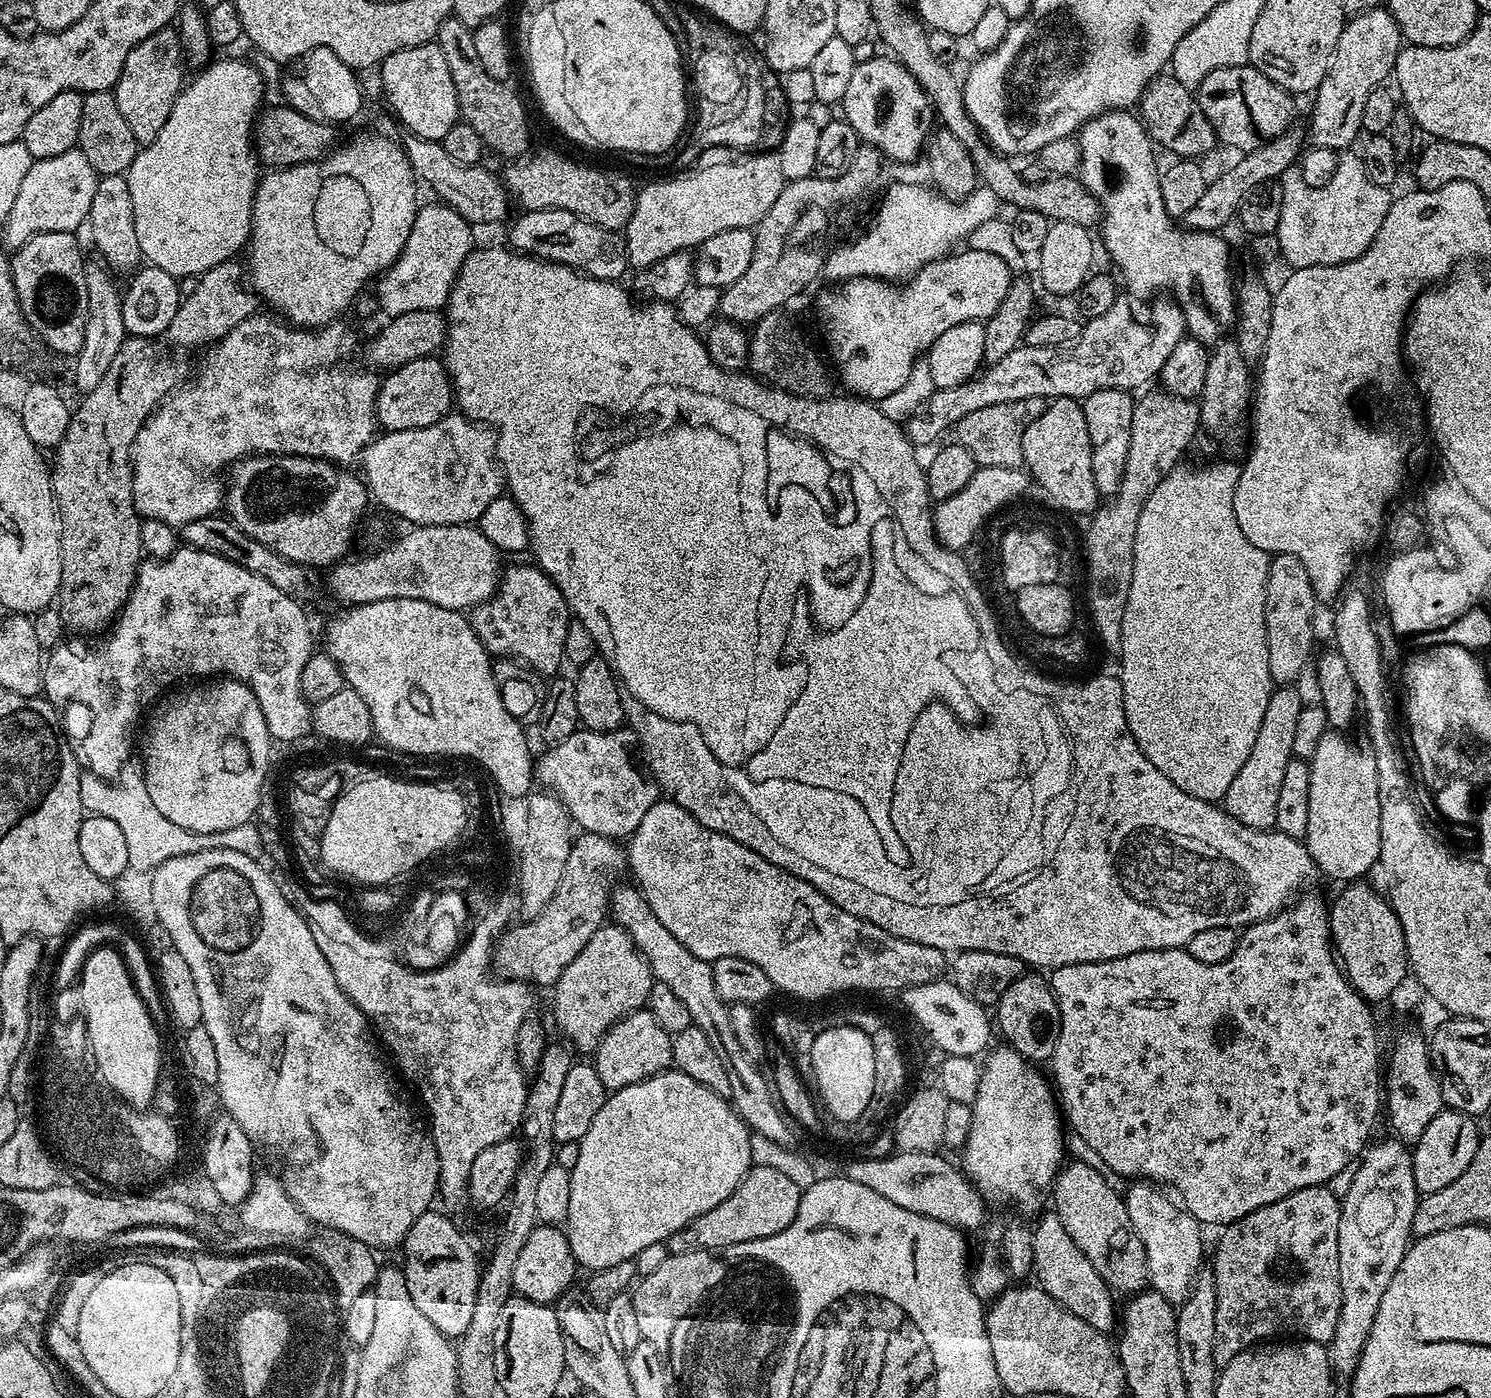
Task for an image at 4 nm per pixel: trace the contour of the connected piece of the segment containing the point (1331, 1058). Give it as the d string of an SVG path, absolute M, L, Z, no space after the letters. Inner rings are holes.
M1303 896L1299 897L1299 899L1301 898L1300 901L1297 899L1295 902L1289 903L1275 916L1270 916L1267 920L1259 920L1256 924L1249 924L1247 928L1243 929L1236 941L1234 954L1230 954L1230 958L1226 958L1226 962L1203 964L1198 962L1198 958L1191 956L1184 948L1163 948L1162 950L1146 950L1138 954L1114 958L1113 960L1099 960L1093 964L1071 964L1070 966L1053 968L1050 972L1052 993L1060 1011L1060 1033L1056 1039L1050 1067L1052 1067L1053 1073L1051 1072L1051 1075L1054 1077L1055 1089L1058 1091L1059 1099L1062 1101L1062 1112L1066 1117L1067 1127L1098 1153L1099 1157L1102 1158L1103 1167L1113 1177L1144 1177L1157 1185L1165 1186L1164 1184L1169 1184L1170 1187L1176 1188L1177 1193L1175 1192L1175 1195L1178 1197L1184 1211L1189 1212L1201 1226L1208 1226L1208 1224L1230 1225L1238 1218L1246 1218L1246 1214L1250 1214L1262 1206L1270 1206L1270 1202L1278 1202L1298 1190L1318 1188L1332 1182L1328 1180L1334 1179L1352 1159L1355 1161L1365 1151L1366 1145L1369 1143L1368 1135L1371 1134L1372 1127L1376 1124L1376 1115L1379 1112L1381 1115L1382 1112L1382 1052L1380 1056L1380 1048L1376 1045L1376 1020L1372 1017L1371 1010L1368 1009L1371 1008L1369 1001L1363 1000L1357 994L1354 986L1345 976L1343 967L1338 963L1338 957L1332 943L1332 931L1328 925L1329 905L1327 903L1323 904L1316 896Z

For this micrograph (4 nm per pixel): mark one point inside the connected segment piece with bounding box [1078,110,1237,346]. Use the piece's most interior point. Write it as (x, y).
(1116, 158)

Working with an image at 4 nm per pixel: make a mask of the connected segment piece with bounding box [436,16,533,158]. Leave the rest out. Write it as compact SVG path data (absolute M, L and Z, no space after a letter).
M451 16L440 24L436 43L449 65L455 94L458 95L461 119L474 127L487 151L497 152L500 156L508 156L507 158L529 155L533 145L531 146L532 132L528 129L528 112L524 109L519 94L511 88L511 83L492 78L483 69L475 52L471 29L456 17Z

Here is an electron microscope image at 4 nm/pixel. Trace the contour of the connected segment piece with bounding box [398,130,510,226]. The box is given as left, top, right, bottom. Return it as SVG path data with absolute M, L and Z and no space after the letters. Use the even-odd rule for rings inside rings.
M407 130L401 133L401 136L398 136L398 143L407 155L412 173L415 174L417 181L423 185L425 183L435 193L434 196L441 203L454 209L473 226L500 224L504 219L505 221L509 219L508 189L504 187L503 179L497 173L495 176L482 164L470 167L460 166L446 153L441 141L418 138Z

